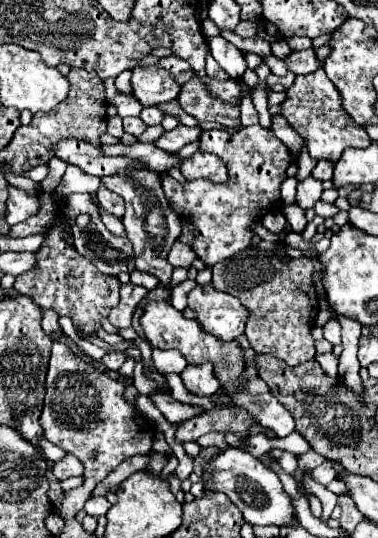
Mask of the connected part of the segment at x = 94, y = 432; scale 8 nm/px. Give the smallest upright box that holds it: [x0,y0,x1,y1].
[41,343,153,519]

